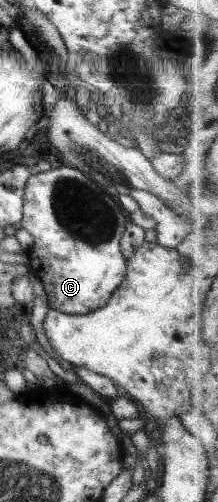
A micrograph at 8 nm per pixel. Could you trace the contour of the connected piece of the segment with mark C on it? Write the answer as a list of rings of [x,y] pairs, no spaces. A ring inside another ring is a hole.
[[[62,166],[48,172],[38,172],[26,181],[23,196],[23,215],[17,227],[28,230],[34,238],[33,246],[28,249],[31,273],[43,282],[50,310],[63,314],[90,314],[106,306],[127,271],[127,260],[122,254],[121,238],[130,213],[119,201],[118,194],[111,192],[84,175],[80,170]]]

